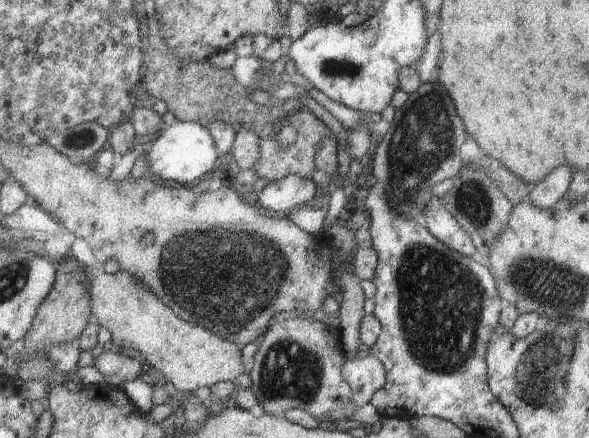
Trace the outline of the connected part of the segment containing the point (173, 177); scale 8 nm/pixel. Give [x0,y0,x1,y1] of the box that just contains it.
[144,121,219,186]

